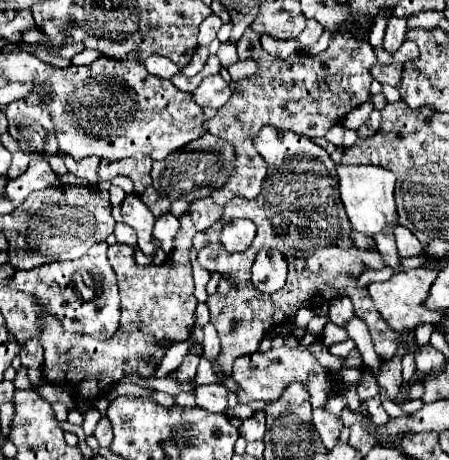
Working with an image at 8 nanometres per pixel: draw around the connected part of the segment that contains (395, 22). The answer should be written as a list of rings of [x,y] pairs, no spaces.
[[[391,16],[389,24],[387,24],[387,32],[385,32],[385,42],[383,48],[387,52],[397,52],[397,48],[405,42],[405,32],[407,32],[407,20],[405,18],[397,18]]]

